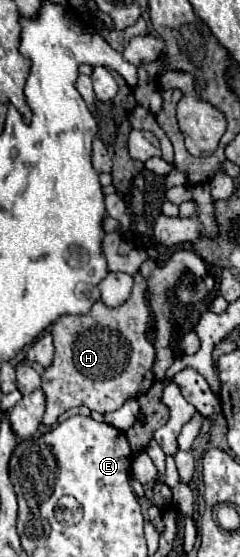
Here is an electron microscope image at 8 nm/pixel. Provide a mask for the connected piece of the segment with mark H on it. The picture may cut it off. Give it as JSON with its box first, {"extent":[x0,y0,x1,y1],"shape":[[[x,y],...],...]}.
{"extent":[42,275,154,425],"shape":[[[134,275],[134,289],[124,305],[110,309],[102,301],[96,301],[88,315],[60,317],[52,325],[52,331],[50,331],[54,337],[54,347],[56,347],[54,363],[42,373],[42,391],[46,395],[46,413],[44,413],[42,423],[54,425],[66,409],[78,407],[78,405],[86,405],[88,409],[100,411],[100,413],[116,411],[124,405],[126,399],[146,393],[154,383],[154,373],[152,373],[154,345],[148,337],[150,327],[152,327],[152,313],[146,301],[146,281],[140,275]]]}

